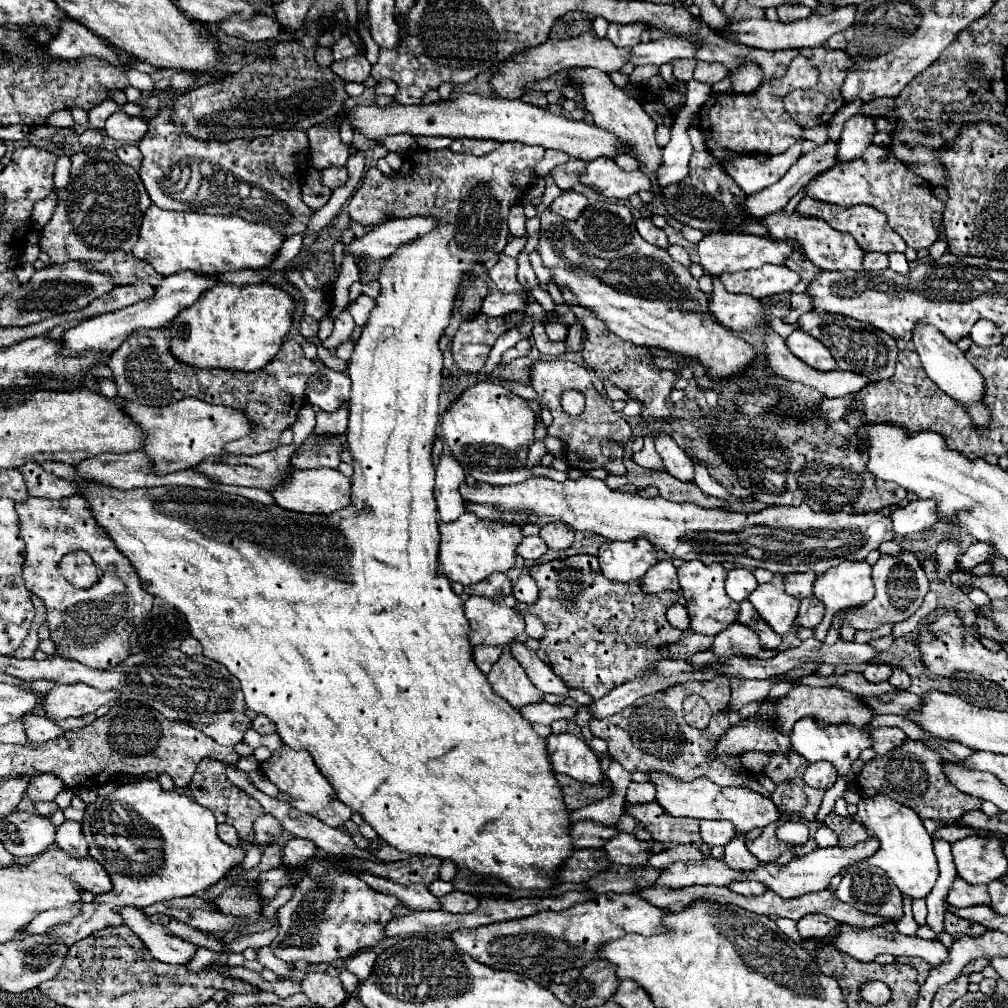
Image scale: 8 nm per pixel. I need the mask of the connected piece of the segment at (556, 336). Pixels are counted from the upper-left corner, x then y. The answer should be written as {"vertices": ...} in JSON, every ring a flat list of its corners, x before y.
{"vertices":[[548,321,546,323,546,335,552,339,552,341,564,341,566,339,566,327,562,323,556,323,556,321]]}

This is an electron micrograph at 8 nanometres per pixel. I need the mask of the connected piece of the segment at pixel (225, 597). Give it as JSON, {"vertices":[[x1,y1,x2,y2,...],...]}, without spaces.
{"vertices":[[502,143,500,149,476,157,464,155,464,195,448,195,444,189,442,193,428,193,428,181,424,171,414,171,412,177,384,177,376,167,368,169,360,189,354,193,352,201,348,203,350,217,360,225,382,225,388,219,396,217,414,217,414,215,432,215,438,217,440,225,434,233,420,237,420,241,412,241,412,245,404,245,392,257,388,257,386,265,380,273,382,293,376,299,376,307,370,313,368,325,362,329,362,337,358,339,354,353,348,361,348,375,352,379,352,393,348,401,350,419,348,419,348,451,352,453,352,505,334,511,324,517,312,517,304,513,294,513,280,509,278,505,262,505,250,501,240,495,230,495,220,489,194,489,194,487,150,487,150,489,132,489,128,493,120,493,118,489,108,489,104,485,86,483,82,481,82,495,90,501,92,513,96,521,108,531,116,547,130,559,144,589,170,605,176,605,186,615,190,633,198,639,204,647,204,655,212,661,222,663,230,669,230,673,240,681,246,705,260,715,266,715,276,723,276,731,282,741,290,749,306,749,320,773,328,779,334,787,338,799,348,805,352,811,360,813,362,819,378,833,382,841,392,845,394,849,408,853,408,855,434,855,442,861,454,861,458,869,468,869,482,877,494,877,514,889,530,889,530,891,548,891,558,885,556,871,564,861,572,855,574,845,570,839,570,811,566,809,562,789,554,777,554,769,548,757,546,739,536,735,532,725,508,705,498,693,492,691,486,675,476,667,472,645,468,641,470,623,464,615,464,601,452,591,450,581,436,573,438,569,438,509,434,501,434,463,432,463,432,441,436,437,438,425,438,395,442,385,442,351,438,349,438,339,450,323,452,305,456,301,456,293,460,283,472,273,474,263,494,263,508,243,508,211,510,207,522,199,522,195,530,189,532,181,538,179,534,173,534,165,542,161,544,149,530,147,522,143]]}

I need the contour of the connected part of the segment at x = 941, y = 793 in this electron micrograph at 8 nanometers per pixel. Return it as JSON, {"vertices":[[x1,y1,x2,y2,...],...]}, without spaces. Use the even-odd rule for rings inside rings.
{"vertices":[[908,739,904,745,900,745,900,749,894,749,892,753,878,755,876,759,868,761,856,777,856,783,860,787,862,797,874,797,878,793,888,795,890,799,914,809,922,819,936,819,946,825,952,825,960,821,962,815,966,815,968,811,982,807,980,799,960,793,946,779,946,775,940,771,940,755,928,749,922,741]]}

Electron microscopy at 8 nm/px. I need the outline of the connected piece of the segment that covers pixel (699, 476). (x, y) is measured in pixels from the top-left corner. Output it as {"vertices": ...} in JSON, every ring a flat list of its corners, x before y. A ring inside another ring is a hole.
{"vertices":[[694,463,694,467,696,467,696,479,694,479,694,483,702,489,702,493,706,493,706,495,712,495,712,497,718,497,718,499,724,499,724,501,742,501,742,499,736,499,736,497,732,497,720,483,716,483,710,475,708,475,708,471,706,471,706,467,702,465,702,463]]}

